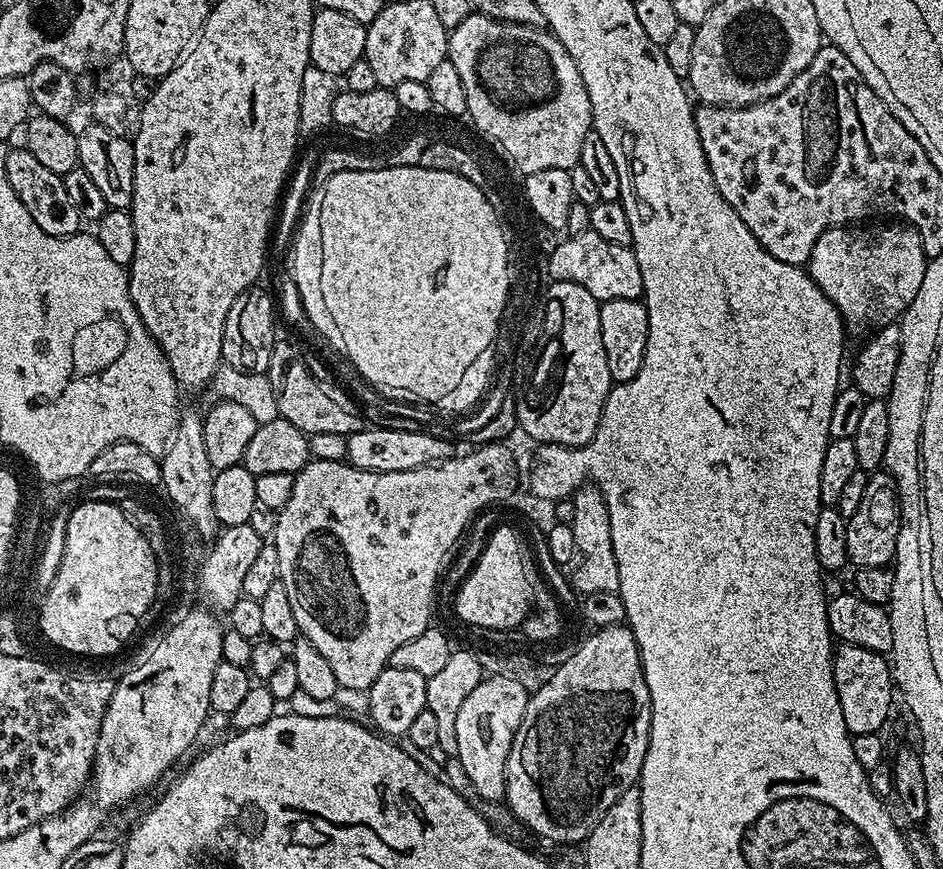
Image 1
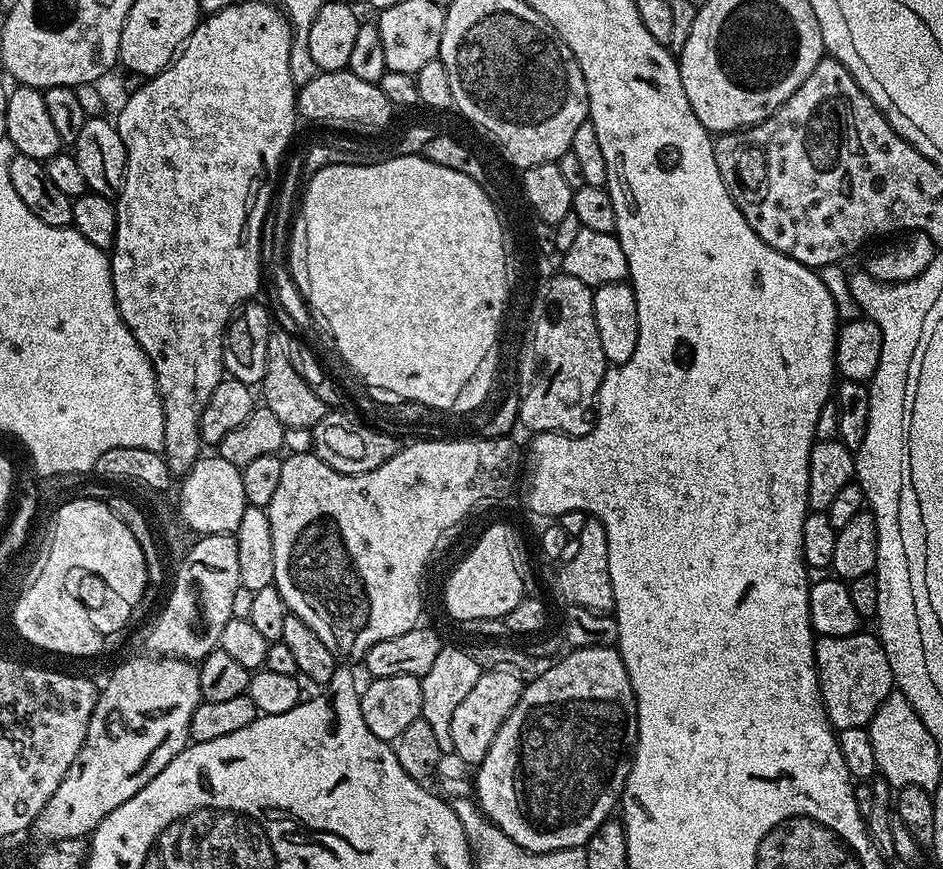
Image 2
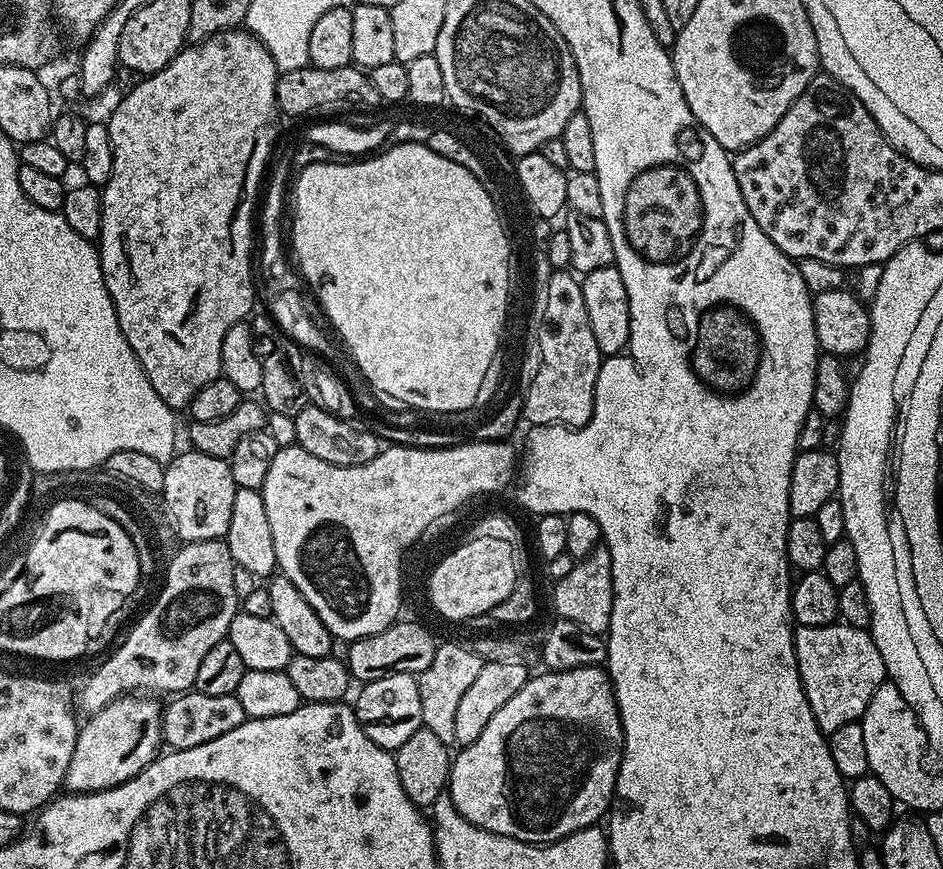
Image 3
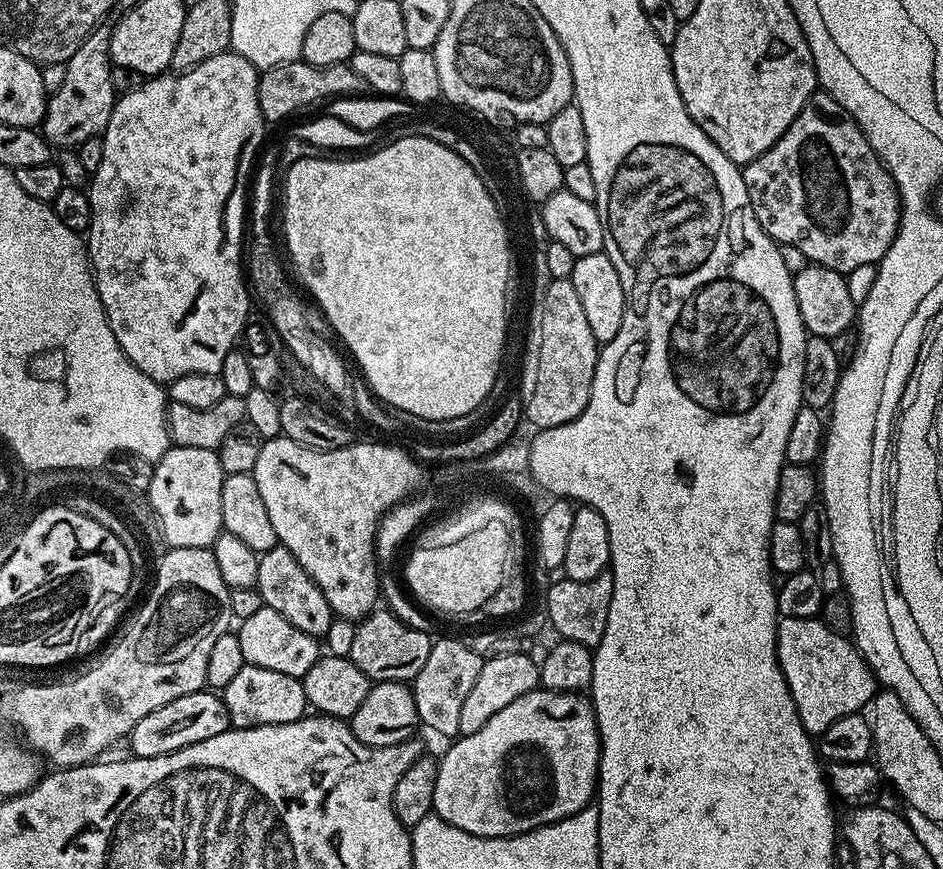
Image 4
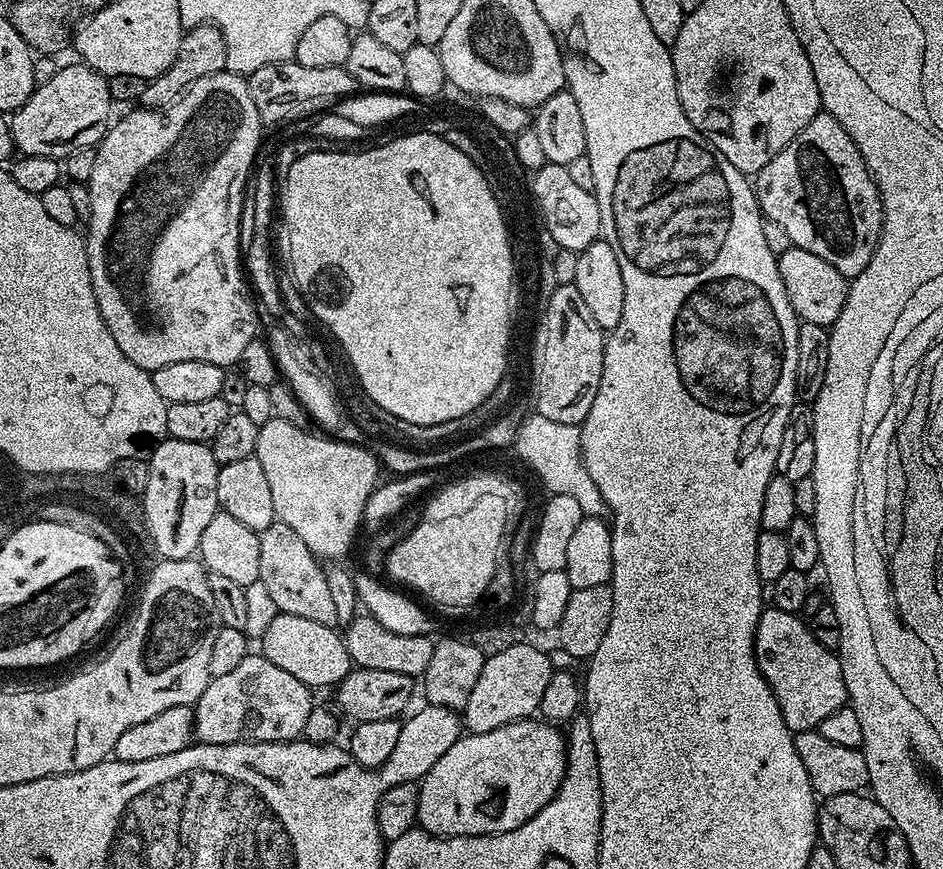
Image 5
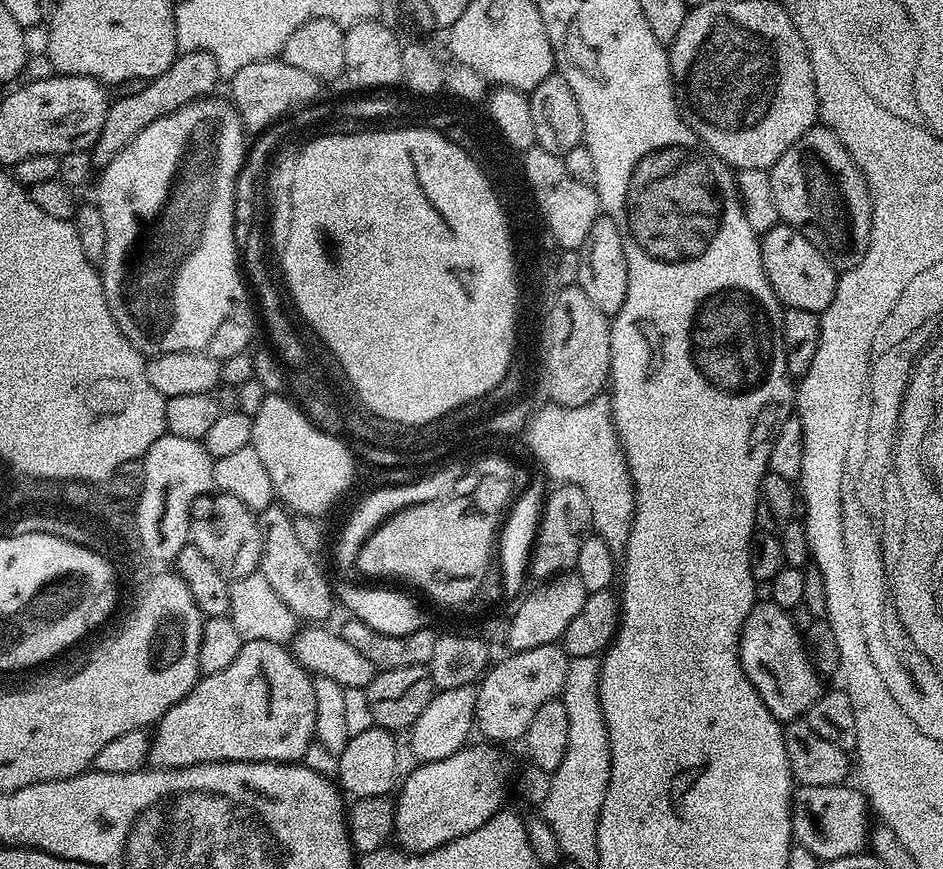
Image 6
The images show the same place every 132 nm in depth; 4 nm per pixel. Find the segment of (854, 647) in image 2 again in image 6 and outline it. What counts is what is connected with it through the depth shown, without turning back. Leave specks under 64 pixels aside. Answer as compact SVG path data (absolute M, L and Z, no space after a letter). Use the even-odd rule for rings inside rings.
M771 599L757 600L750 614L746 614L746 622L740 635L740 665L746 678L750 678L754 690L758 690L758 698L762 698L766 710L770 710L776 720L787 722L801 719L820 697L822 677L806 654L803 635L794 626L787 611L778 607Z

